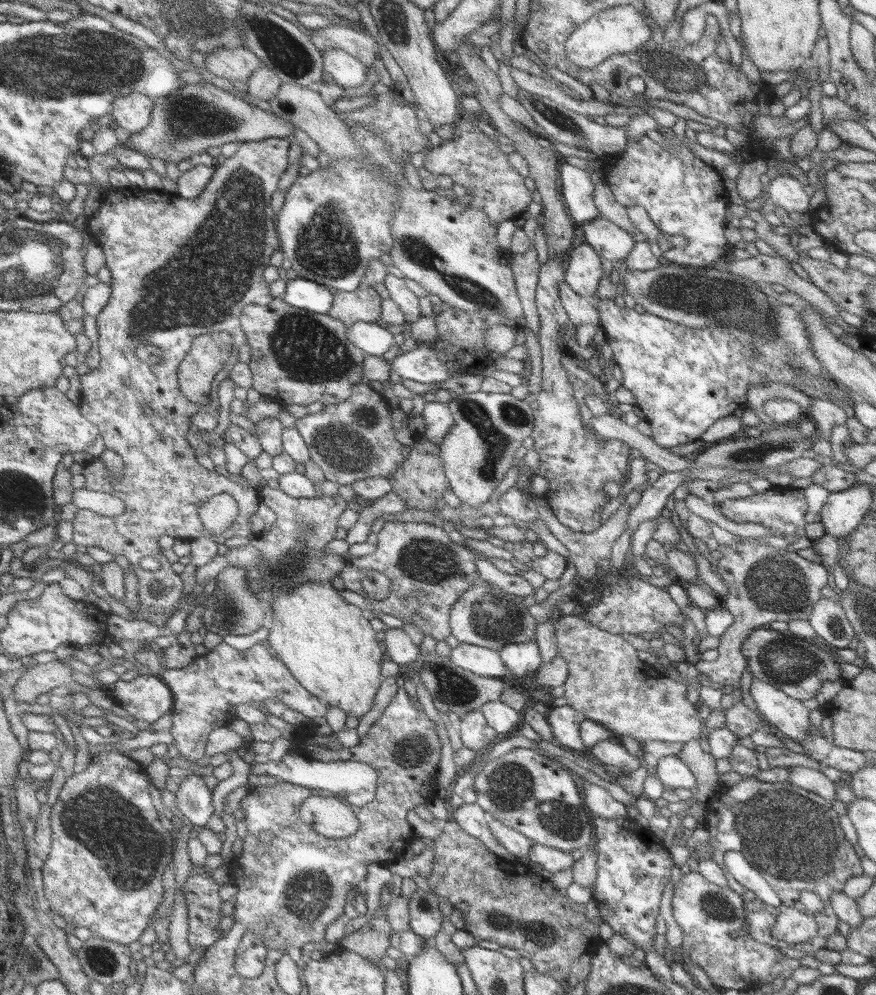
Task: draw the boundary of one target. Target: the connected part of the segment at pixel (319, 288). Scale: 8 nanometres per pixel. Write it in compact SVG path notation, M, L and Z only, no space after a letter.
M298 276L288 284L284 299L294 308L328 315L334 306L335 291L324 284Z

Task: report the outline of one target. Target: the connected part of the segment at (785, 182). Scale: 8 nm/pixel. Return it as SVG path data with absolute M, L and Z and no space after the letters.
M779 175L768 181L767 185L770 202L778 208L787 213L808 211L811 198L804 192L804 185L797 178Z

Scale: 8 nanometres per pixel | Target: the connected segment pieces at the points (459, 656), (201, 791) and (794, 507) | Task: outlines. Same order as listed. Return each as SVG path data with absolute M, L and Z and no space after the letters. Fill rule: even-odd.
M454 642L452 663L475 673L477 676L505 679L509 682L508 670L502 664L500 654L496 650Z
M190 776L176 794L180 812L187 816L193 824L205 827L216 815L215 790L206 784L202 776Z
M773 487L763 493L751 494L744 498L728 498L719 505L724 518L732 522L750 522L750 524L761 524L773 533L773 536L786 538L790 542L797 541L805 535L807 522L805 512L807 511L807 502L804 490L794 487Z

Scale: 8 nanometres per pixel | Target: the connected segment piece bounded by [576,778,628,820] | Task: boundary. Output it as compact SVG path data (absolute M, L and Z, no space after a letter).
M576 779L579 789L582 790L584 806L593 816L603 818L604 820L628 816L626 812L627 806L616 801L607 790L595 784L591 784L586 780Z

